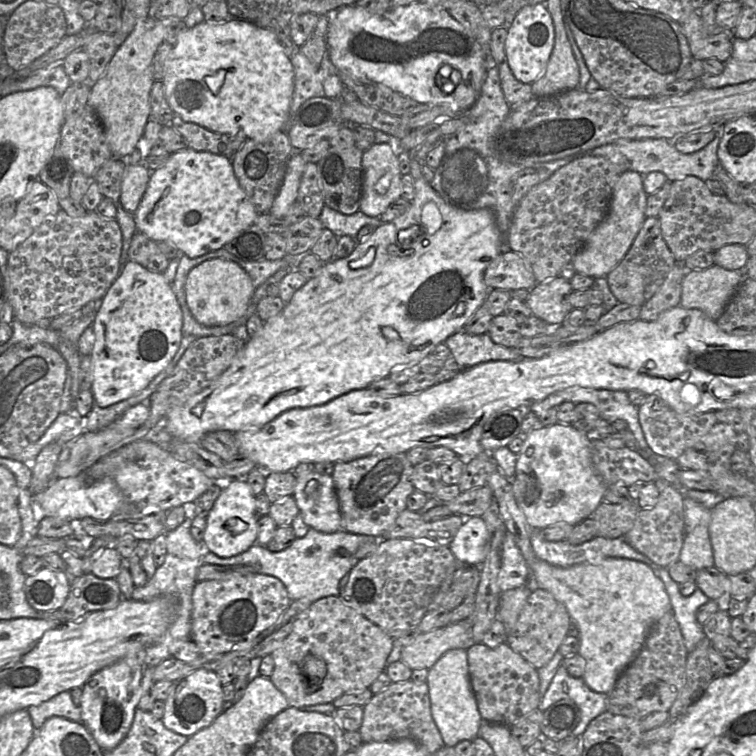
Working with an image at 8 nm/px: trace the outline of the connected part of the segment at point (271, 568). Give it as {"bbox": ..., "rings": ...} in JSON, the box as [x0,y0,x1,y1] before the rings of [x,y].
{"bbox":[203,528,383,603],"rings":[[[310,528],[303,538],[296,538],[288,548],[280,552],[271,552],[258,543],[245,552],[228,558],[219,557],[205,550],[203,564],[251,567],[255,573],[278,578],[285,585],[291,603],[301,599],[308,599],[314,603],[324,597],[339,596],[340,580],[348,575],[357,563],[356,552],[359,547],[380,539],[383,537],[353,534],[345,530],[323,533]]]}

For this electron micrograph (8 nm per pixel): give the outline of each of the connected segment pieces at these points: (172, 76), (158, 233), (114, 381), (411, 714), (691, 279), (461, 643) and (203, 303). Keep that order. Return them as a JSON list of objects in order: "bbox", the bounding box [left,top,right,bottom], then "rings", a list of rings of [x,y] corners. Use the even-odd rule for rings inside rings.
[{"bbox":[161,18,294,142],"rings":[[[229,18],[221,24],[210,24],[201,22],[193,28],[183,28],[178,35],[176,43],[166,59],[164,65],[164,76],[161,80],[164,87],[165,97],[175,115],[179,115],[184,121],[198,124],[213,132],[235,136],[243,134],[247,139],[264,142],[276,132],[284,130],[288,120],[294,91],[294,69],[291,59],[285,54],[275,32],[269,28],[263,28],[253,23]]]},{"bbox":[134,147,258,258],"rings":[[[187,147],[172,153],[163,166],[151,171],[147,189],[134,213],[134,220],[137,231],[154,241],[171,242],[184,255],[196,258],[223,248],[240,232],[255,224],[258,215],[235,176],[230,157]]]},{"bbox":[91,260,183,408],"rings":[[[128,260],[105,293],[93,323],[95,343],[91,353],[93,384],[91,392],[97,406],[105,408],[126,400],[145,387],[170,363],[183,337],[181,306],[163,273],[152,272]]]},{"bbox":[359,681,445,754],"rings":[[[426,681],[392,682],[381,693],[373,695],[363,707],[363,720],[359,732],[363,743],[411,739],[425,747],[431,754],[445,747],[431,715],[429,688]]]},{"bbox":[679,264,744,322],"rings":[[[715,264],[705,270],[687,270],[679,305],[700,309],[717,322],[743,281],[744,275],[740,271],[727,270]]]},{"bbox":[401,623,472,670],"rings":[[[451,623],[431,632],[421,633],[416,640],[404,647],[401,661],[412,670],[430,669],[447,651],[468,649],[471,640],[472,623]]]},{"bbox":[185,258,254,326],"rings":[[[218,258],[192,268],[185,285],[187,305],[194,318],[205,326],[224,326],[240,319],[246,313],[254,292],[252,279],[242,267]]]}]

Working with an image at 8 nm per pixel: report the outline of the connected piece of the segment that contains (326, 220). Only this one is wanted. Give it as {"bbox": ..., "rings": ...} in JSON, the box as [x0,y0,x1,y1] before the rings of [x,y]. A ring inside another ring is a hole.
{"bbox":[318,205,383,238],"rings":[[[326,205],[323,207],[318,219],[320,219],[324,228],[332,231],[338,238],[341,236],[356,238],[362,227],[379,227],[383,224],[379,217],[369,217],[361,211],[352,215],[345,215]]]}

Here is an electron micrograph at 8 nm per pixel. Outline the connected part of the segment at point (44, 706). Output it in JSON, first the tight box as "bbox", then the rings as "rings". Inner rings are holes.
{"bbox":[27,691,83,730],"rings":[[[70,691],[60,692],[39,705],[27,708],[34,729],[39,730],[51,717],[62,717],[75,723],[83,724],[80,707],[71,698]]]}

